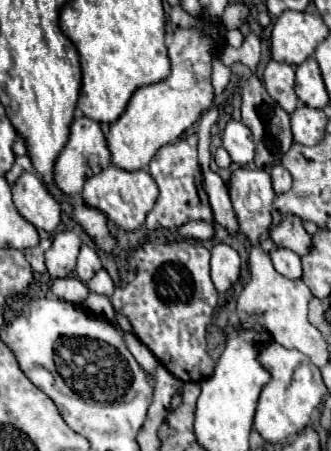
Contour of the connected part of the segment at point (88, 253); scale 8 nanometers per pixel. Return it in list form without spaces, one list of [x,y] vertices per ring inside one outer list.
[[[81,245],[81,253],[77,257],[77,277],[83,281],[83,283],[89,283],[89,279],[101,269],[101,259],[97,255],[97,251],[93,247],[87,247],[87,245]]]

